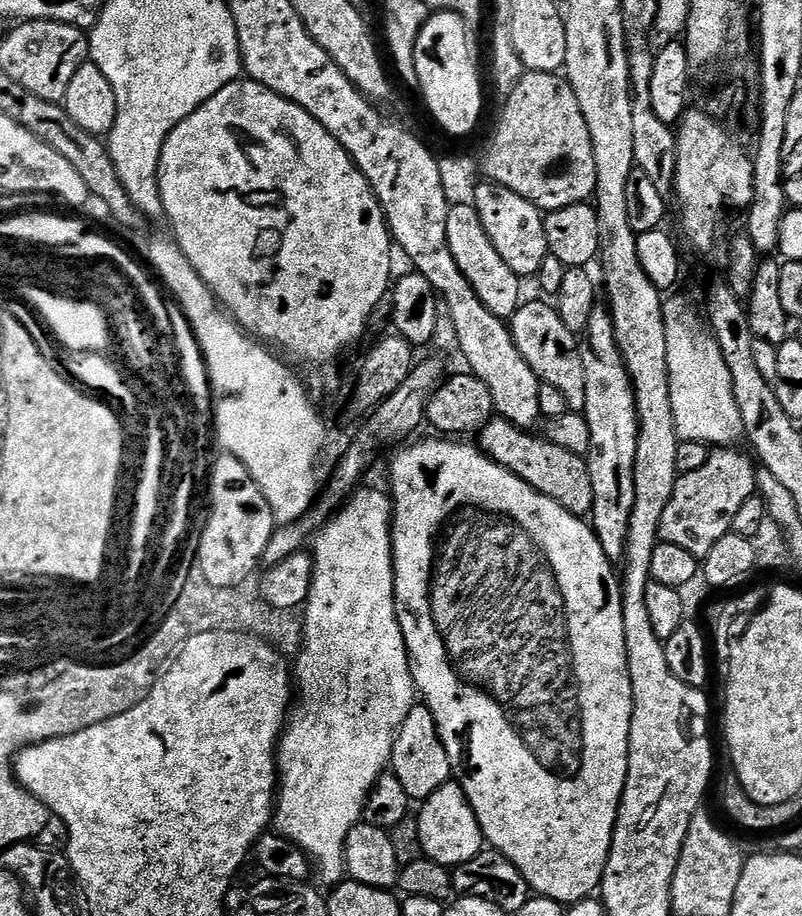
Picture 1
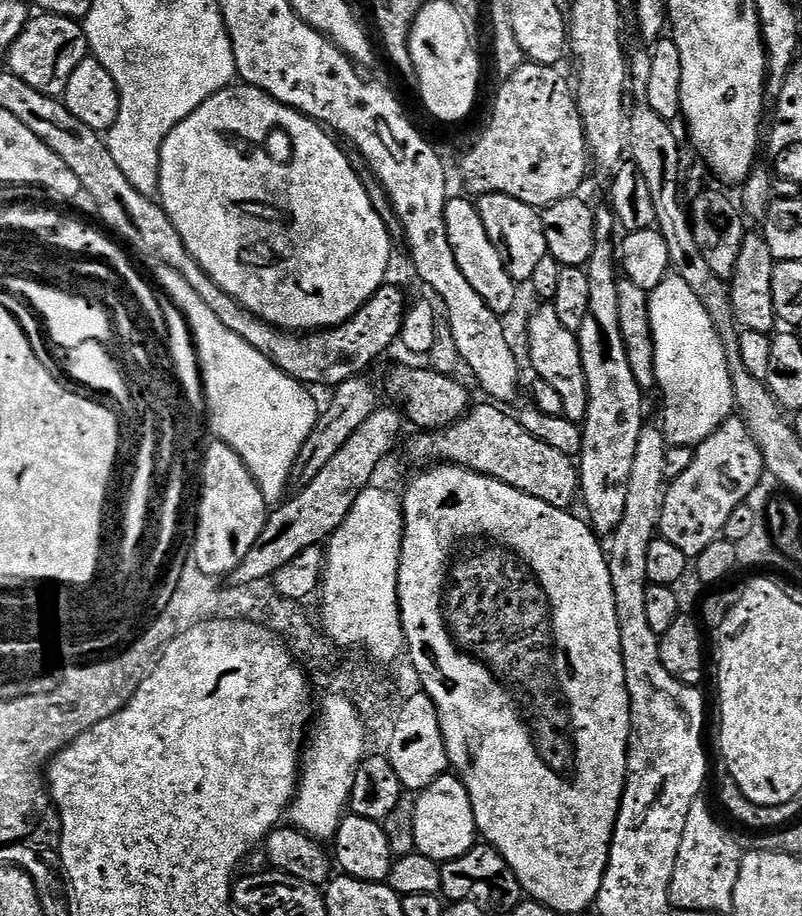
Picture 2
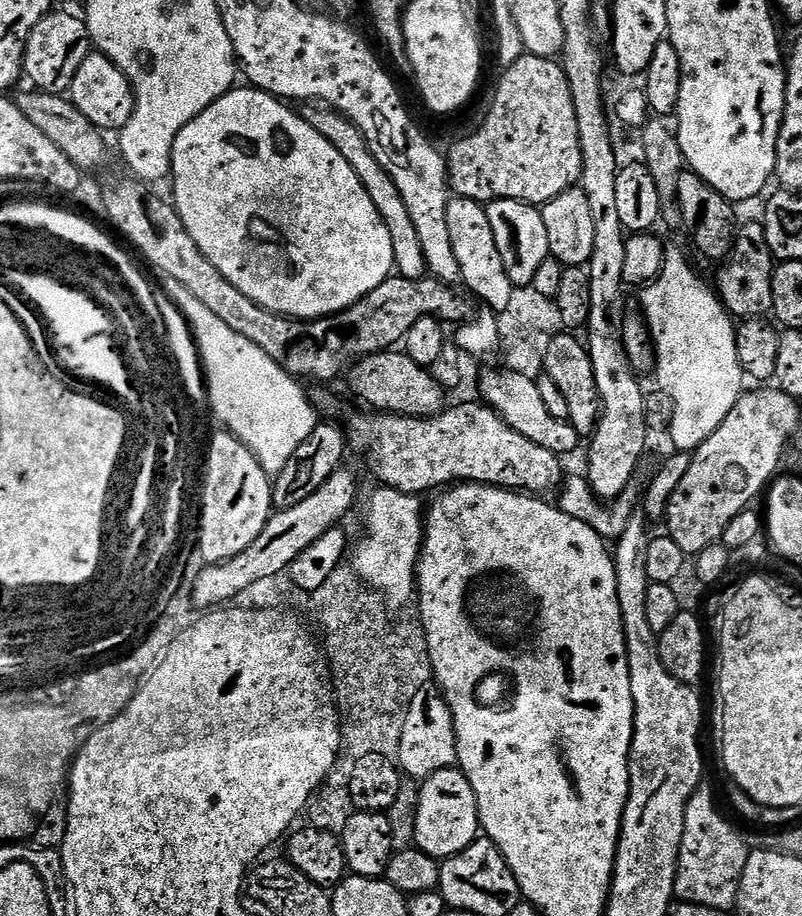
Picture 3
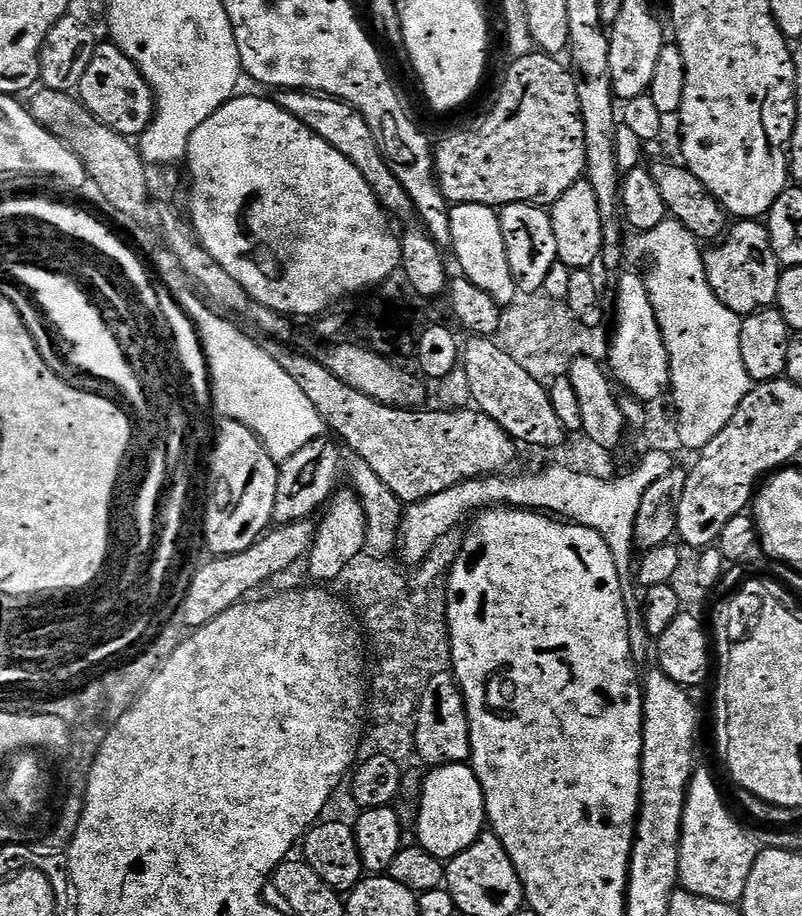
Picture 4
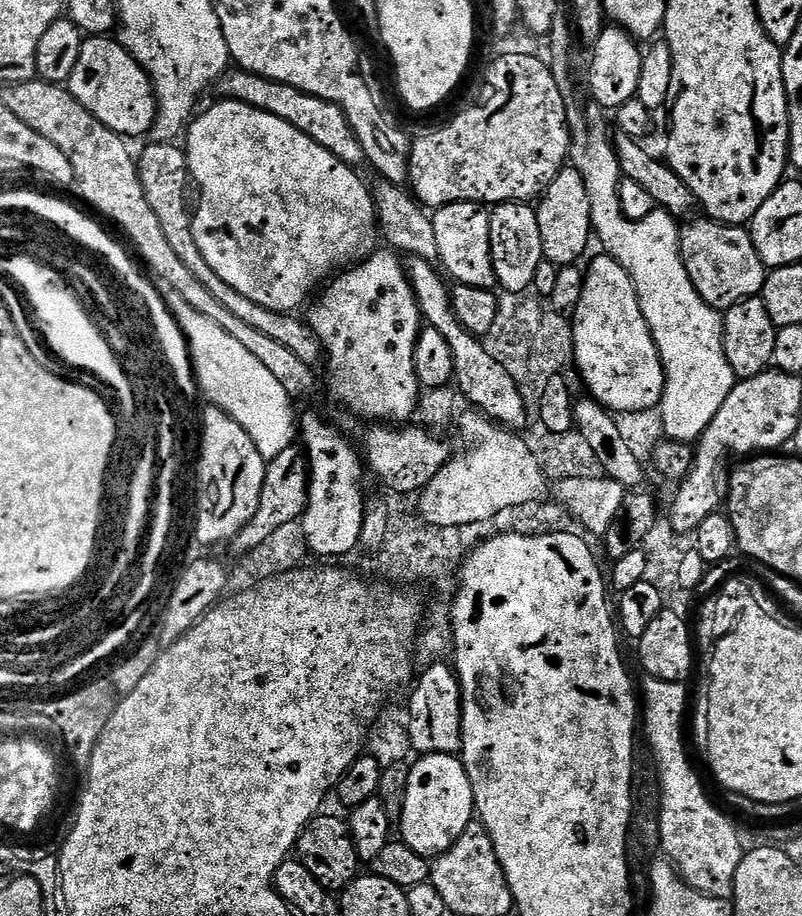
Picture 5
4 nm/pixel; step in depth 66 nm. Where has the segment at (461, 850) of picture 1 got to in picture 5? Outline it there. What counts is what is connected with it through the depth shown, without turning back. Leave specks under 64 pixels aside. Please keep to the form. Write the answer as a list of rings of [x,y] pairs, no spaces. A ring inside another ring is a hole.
[[[436,752],[432,755],[421,755],[415,765],[411,765],[408,774],[408,785],[406,786],[406,798],[404,809],[398,814],[398,836],[399,839],[410,846],[419,856],[435,858],[449,852],[456,841],[463,836],[474,820],[476,811],[476,799],[472,789],[472,780],[464,768],[464,761],[459,755],[448,755]]]

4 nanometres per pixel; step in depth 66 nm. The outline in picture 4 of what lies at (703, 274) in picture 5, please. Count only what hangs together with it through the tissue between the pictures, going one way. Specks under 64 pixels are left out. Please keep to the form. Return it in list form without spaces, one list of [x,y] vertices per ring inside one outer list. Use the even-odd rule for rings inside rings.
[[[761,221],[733,224],[723,239],[703,253],[702,259],[704,274],[715,296],[736,315],[745,316],[775,303],[782,268],[773,254],[767,227]]]

